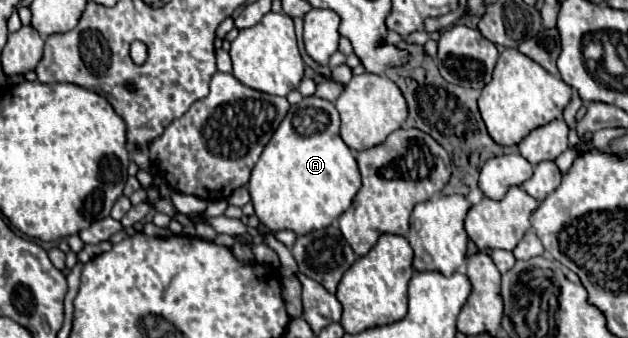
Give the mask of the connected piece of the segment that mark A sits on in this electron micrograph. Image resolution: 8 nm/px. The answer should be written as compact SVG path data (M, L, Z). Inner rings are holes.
M304 97L298 105L290 107L248 181L256 217L264 227L272 231L290 229L296 235L306 235L328 227L350 209L362 181L356 159L342 141L338 127L338 111L330 101Z

